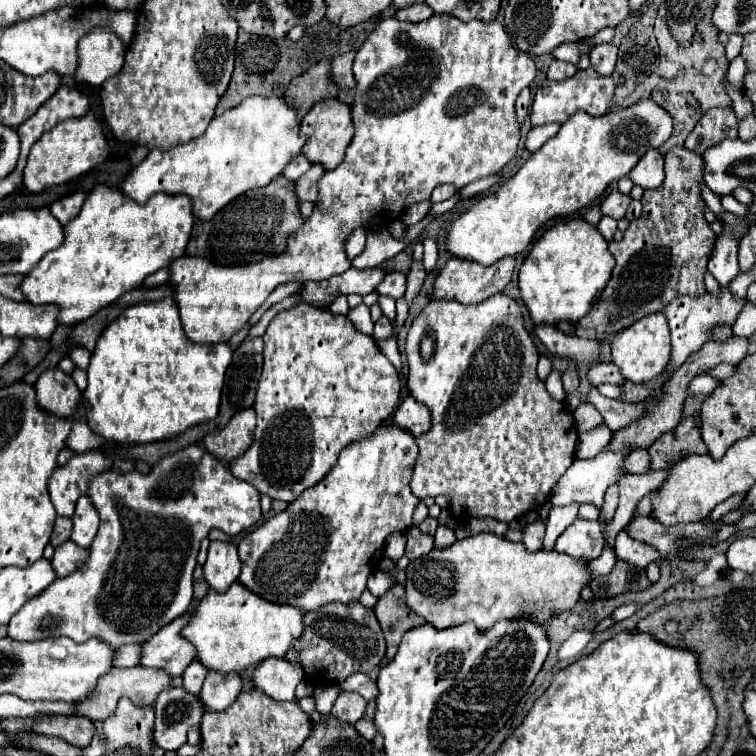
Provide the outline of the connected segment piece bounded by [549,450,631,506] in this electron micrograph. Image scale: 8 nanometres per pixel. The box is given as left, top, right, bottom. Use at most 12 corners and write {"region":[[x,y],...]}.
{"region":[[629,456],[575,458],[551,492],[553,506],[603,504]]}

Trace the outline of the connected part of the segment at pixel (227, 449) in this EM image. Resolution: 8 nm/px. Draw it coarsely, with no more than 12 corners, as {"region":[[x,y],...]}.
{"region":[[239,410],[205,448],[229,464],[251,446],[255,410]]}

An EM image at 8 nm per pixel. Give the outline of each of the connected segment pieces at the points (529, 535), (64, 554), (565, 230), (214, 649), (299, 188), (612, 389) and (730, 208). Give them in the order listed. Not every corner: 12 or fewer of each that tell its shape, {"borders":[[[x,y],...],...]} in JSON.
{"borders":[[[525,524],[521,542],[529,552],[541,550],[545,524]],[[67,540],[55,548],[51,566],[57,578],[77,570],[87,550]],[[555,224],[519,290],[535,324],[577,322],[615,260],[597,226]],[[209,588],[181,636],[219,674],[283,658],[303,610]],[[311,166],[295,180],[295,196],[315,202],[323,166]],[[601,384],[597,390],[607,398],[621,398],[623,384]],[[731,194],[721,196],[721,206],[733,214],[747,214]]]}

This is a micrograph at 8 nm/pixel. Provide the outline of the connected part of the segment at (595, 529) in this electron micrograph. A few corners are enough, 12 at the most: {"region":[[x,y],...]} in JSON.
{"region":[[575,520],[555,552],[591,562],[603,552],[601,524]]}

